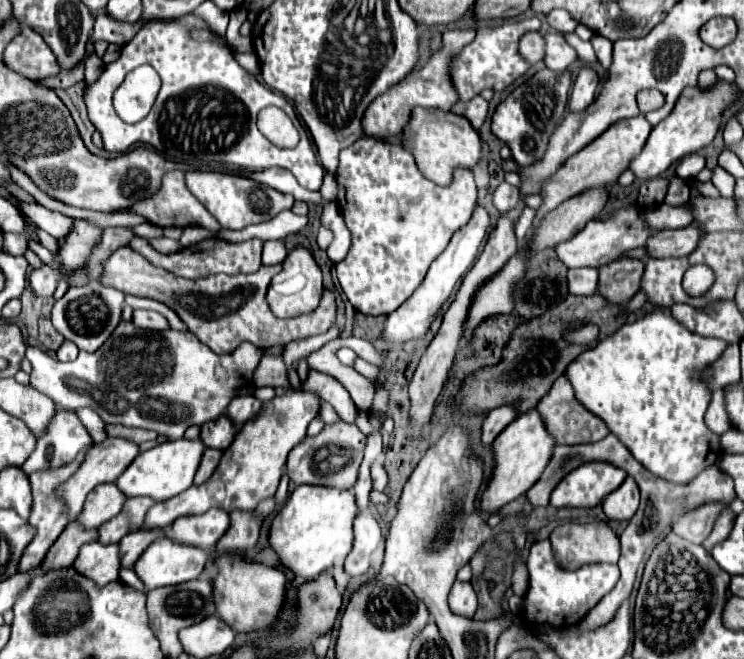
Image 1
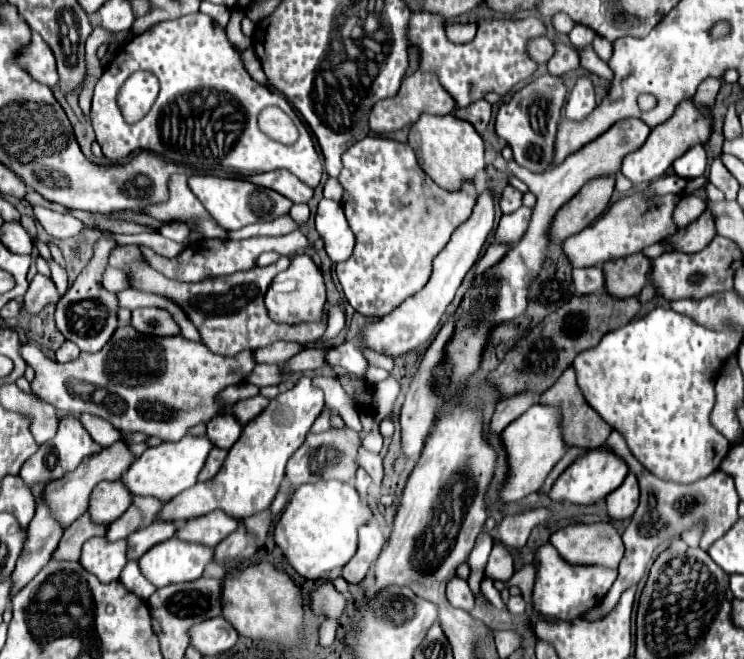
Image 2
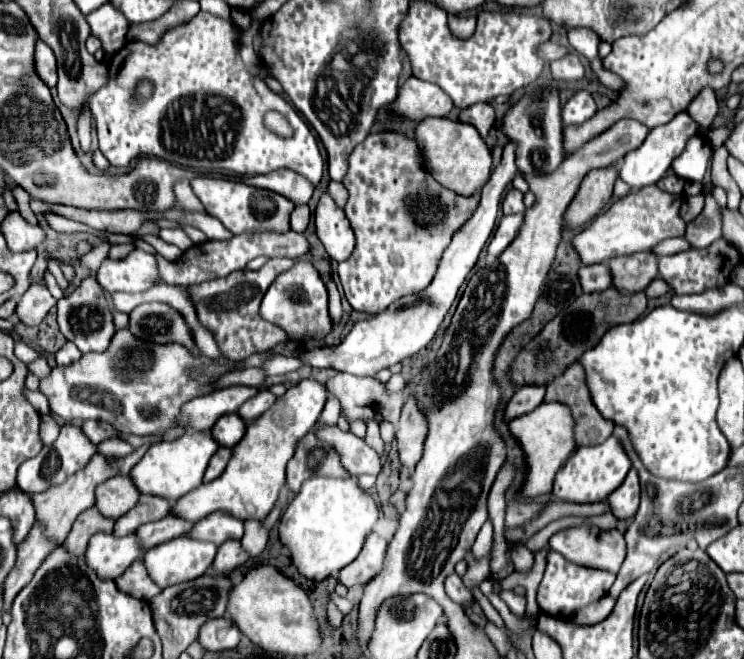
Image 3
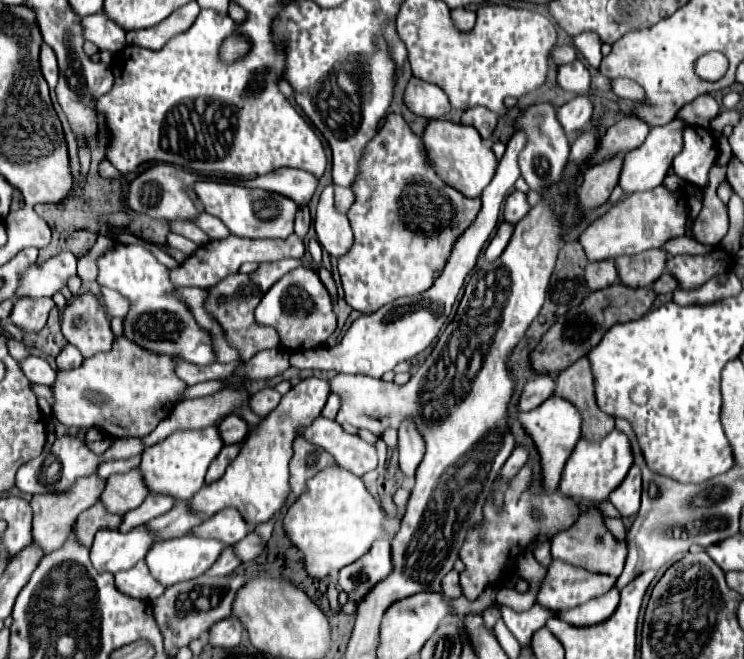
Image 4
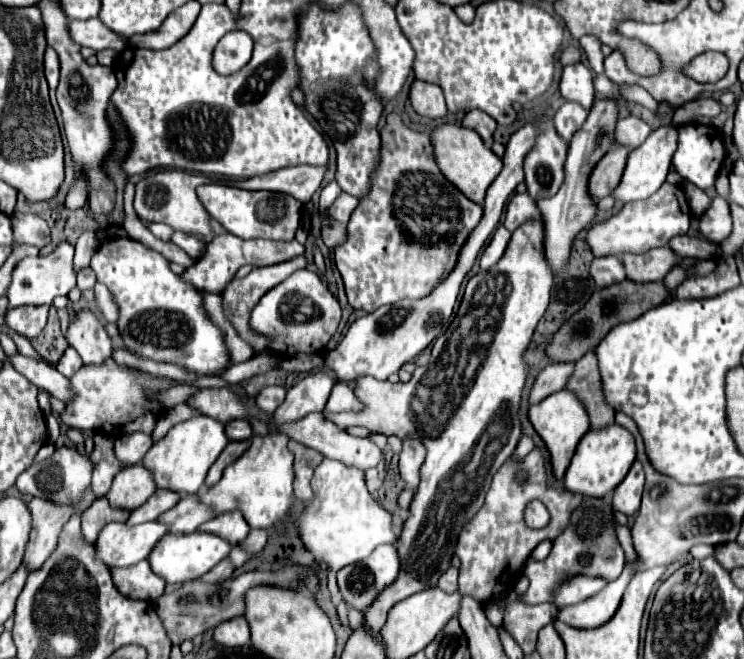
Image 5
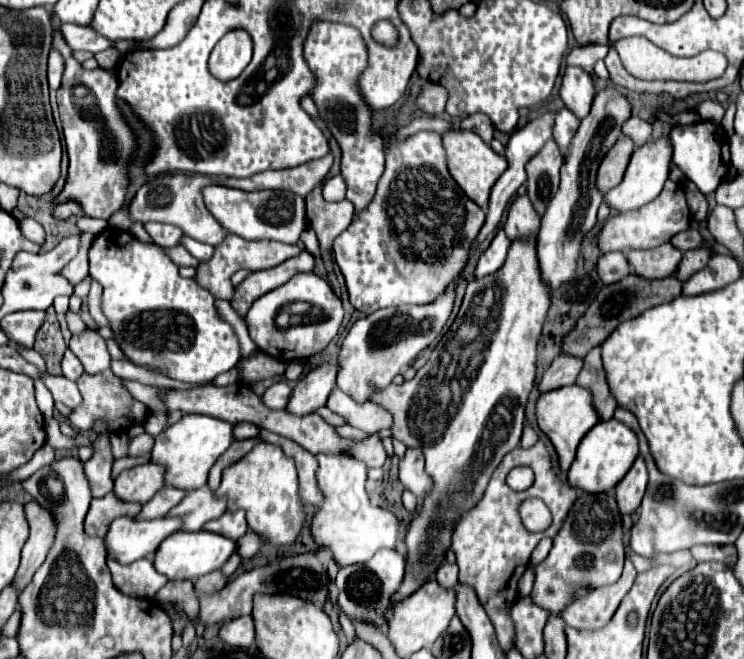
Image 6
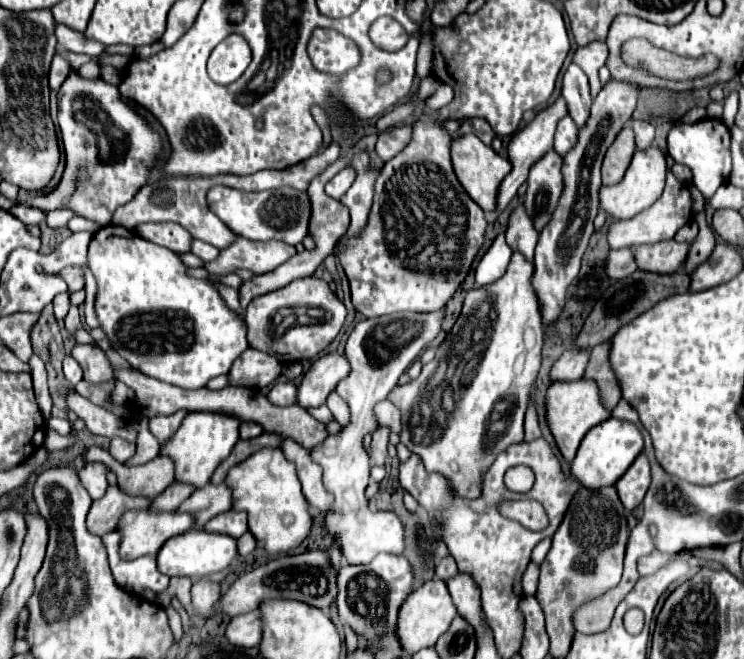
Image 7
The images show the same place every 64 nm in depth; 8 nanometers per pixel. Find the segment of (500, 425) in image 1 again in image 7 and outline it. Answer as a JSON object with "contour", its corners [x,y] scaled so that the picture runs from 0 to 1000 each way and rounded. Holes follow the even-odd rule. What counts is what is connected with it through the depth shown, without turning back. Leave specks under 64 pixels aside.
{"contour":[[[774,528],[761,531],[745,549],[745,555],[739,561],[739,580],[769,580],[769,577],[780,577],[785,571],[788,549],[790,549],[790,534],[788,531],[774,531]]]}

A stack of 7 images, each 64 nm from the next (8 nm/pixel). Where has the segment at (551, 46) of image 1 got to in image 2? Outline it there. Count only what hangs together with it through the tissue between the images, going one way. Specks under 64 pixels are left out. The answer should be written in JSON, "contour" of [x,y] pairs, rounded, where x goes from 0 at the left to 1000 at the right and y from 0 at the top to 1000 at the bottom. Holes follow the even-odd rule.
{"contour":[[[745,61],[745,82],[737,91],[737,109],[745,115],[758,115],[761,109],[780,100],[777,79],[766,67],[758,67],[753,61]]]}

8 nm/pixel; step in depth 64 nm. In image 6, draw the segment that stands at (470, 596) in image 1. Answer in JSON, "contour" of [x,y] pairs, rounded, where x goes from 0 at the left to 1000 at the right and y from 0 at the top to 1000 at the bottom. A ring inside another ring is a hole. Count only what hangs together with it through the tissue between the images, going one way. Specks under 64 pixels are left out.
{"contour":[[[597,856],[597,859],[591,859],[591,865],[586,868],[586,880],[599,895],[610,892],[616,886],[616,859],[613,856]]]}

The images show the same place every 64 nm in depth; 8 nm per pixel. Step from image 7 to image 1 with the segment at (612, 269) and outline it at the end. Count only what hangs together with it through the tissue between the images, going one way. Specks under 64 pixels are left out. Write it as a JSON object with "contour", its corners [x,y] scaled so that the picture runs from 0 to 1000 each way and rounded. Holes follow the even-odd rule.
{"contour":[[[772,407],[763,410],[763,443],[774,449],[801,446],[804,437],[804,407]]]}

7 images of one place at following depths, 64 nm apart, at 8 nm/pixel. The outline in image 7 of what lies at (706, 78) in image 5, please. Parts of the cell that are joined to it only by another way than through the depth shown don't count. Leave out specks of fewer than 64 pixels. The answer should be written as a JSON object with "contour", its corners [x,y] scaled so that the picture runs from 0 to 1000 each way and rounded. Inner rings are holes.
{"contour":[[[839,67],[836,91],[849,103],[868,103],[871,112],[895,121],[933,121],[957,112],[968,91],[960,82],[941,88],[917,88],[903,79],[876,73],[876,67]]]}

